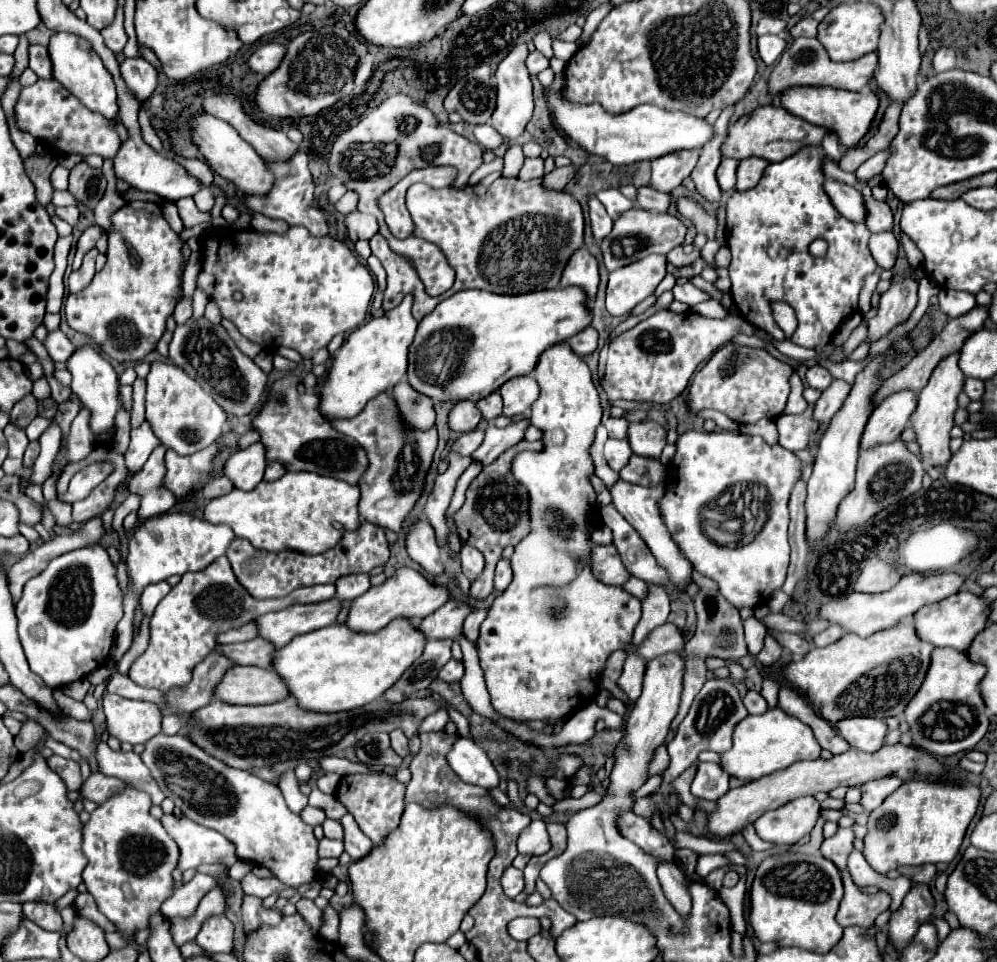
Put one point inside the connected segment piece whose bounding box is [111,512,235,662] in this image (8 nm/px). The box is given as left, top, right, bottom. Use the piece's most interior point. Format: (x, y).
(175, 543)

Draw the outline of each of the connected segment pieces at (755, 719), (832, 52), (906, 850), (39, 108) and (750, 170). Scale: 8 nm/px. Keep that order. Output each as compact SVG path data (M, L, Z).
M769 708L765 714L747 716L735 726L733 746L721 754L721 768L729 776L751 782L777 770L785 770L799 760L817 760L819 754L821 746L807 724L785 714L781 708Z
M845 2L833 8L817 28L817 40L825 46L827 54L835 62L857 60L869 52L877 50L877 30L881 28L883 16L877 6L865 2Z
M927 780L903 782L883 804L869 814L863 856L869 866L885 876L899 866L951 862L965 838L967 826L979 806L981 792L973 784L939 784Z
M37 80L33 86L21 90L19 100L15 104L15 124L21 132L31 134L35 140L47 144L47 148L57 156L65 158L69 154L79 154L87 158L97 154L101 158L115 158L119 152L121 140L115 132L119 120L103 118L103 114L95 114L85 110L79 100L57 80Z
M745 158L739 162L739 168L737 168L737 190L743 192L743 190L749 190L753 186L757 186L759 178L763 176L763 170L767 168L767 160L765 158Z

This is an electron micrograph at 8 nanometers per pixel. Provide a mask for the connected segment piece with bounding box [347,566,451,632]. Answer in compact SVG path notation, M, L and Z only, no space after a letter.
M403 566L391 578L387 578L383 584L371 586L367 590L367 594L363 594L351 602L347 626L355 632L377 632L377 630L385 628L393 618L399 618L399 616L423 620L431 612L439 610L449 598L451 598L449 588L433 584L417 570Z

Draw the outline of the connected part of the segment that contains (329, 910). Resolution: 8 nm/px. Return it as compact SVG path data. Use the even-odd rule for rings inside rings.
M333 906L323 908L323 922L319 928L319 936L325 938L327 942L337 942L337 930L339 930L339 914L333 910Z

